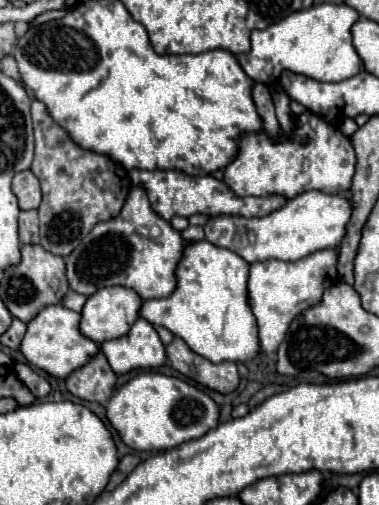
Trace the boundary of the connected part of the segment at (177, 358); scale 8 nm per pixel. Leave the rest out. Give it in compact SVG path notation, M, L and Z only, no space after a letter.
M175 338L167 346L167 358L175 370L215 392L227 394L239 386L239 374L233 362L213 364L207 358L195 354L181 338Z

